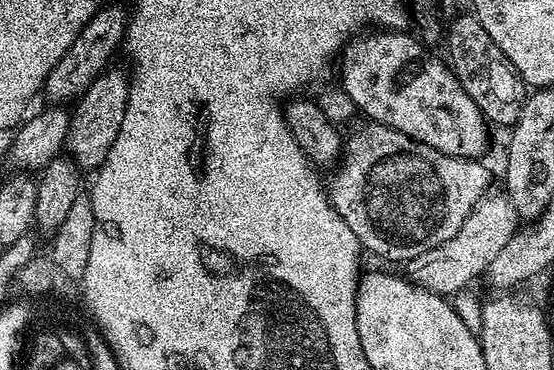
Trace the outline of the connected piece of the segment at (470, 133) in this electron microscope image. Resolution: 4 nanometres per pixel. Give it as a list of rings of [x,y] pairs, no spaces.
[[[376,29],[357,36],[347,46],[340,61],[347,97],[367,115],[367,120],[396,129],[448,157],[481,160],[490,147],[487,116],[464,93],[449,66],[429,55],[413,34],[406,34],[405,30]]]

